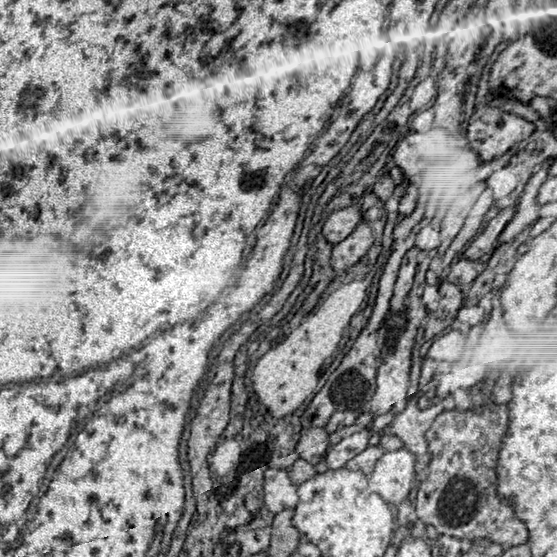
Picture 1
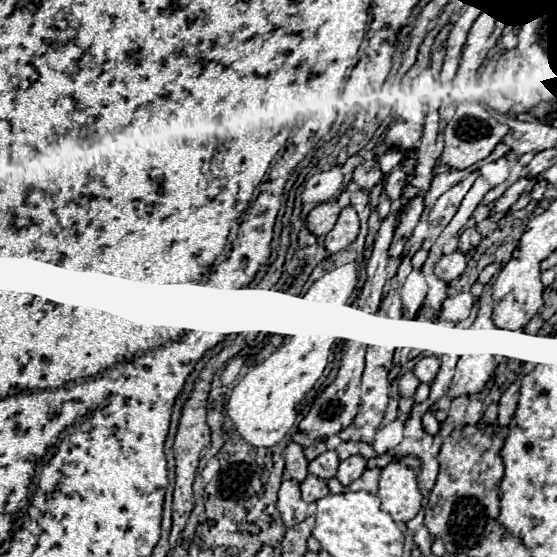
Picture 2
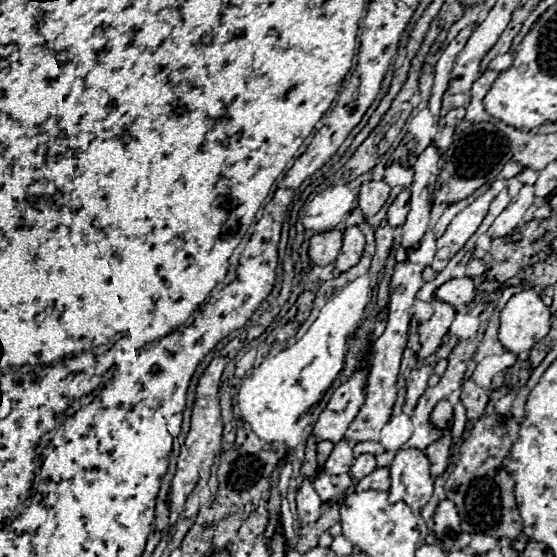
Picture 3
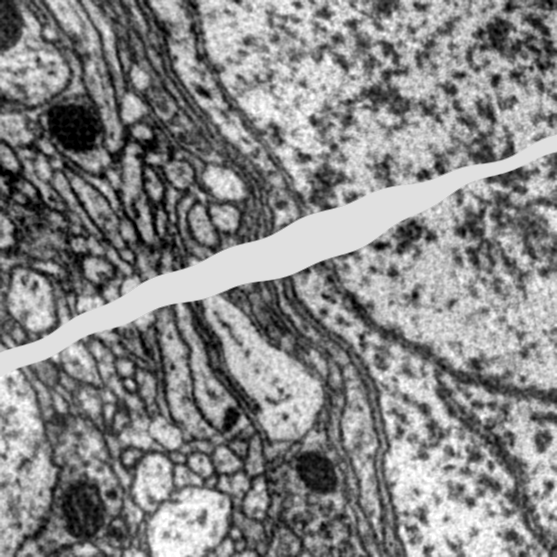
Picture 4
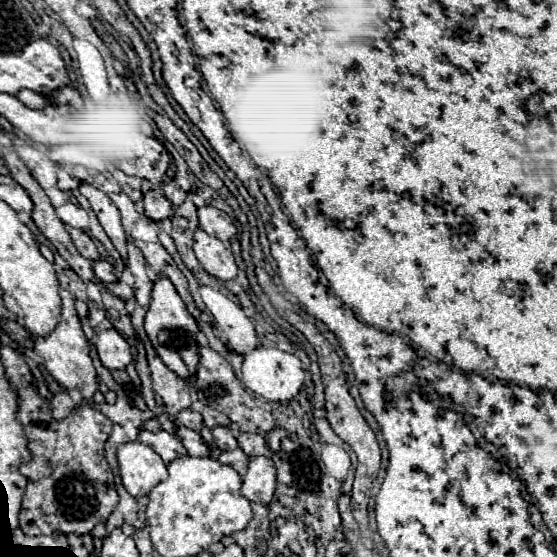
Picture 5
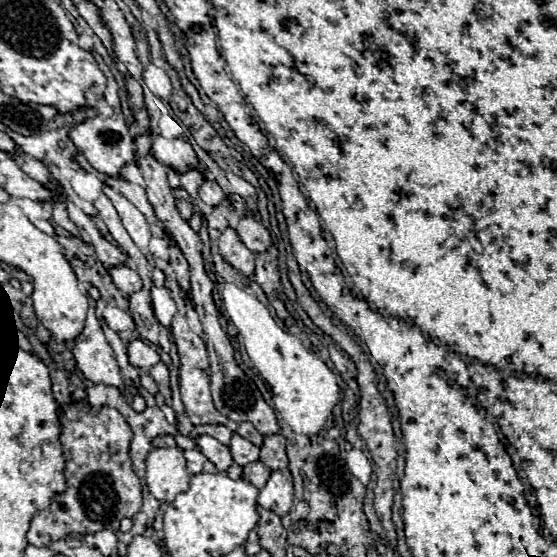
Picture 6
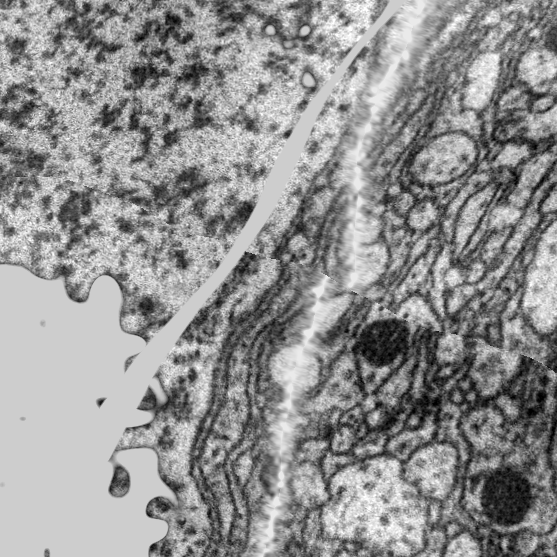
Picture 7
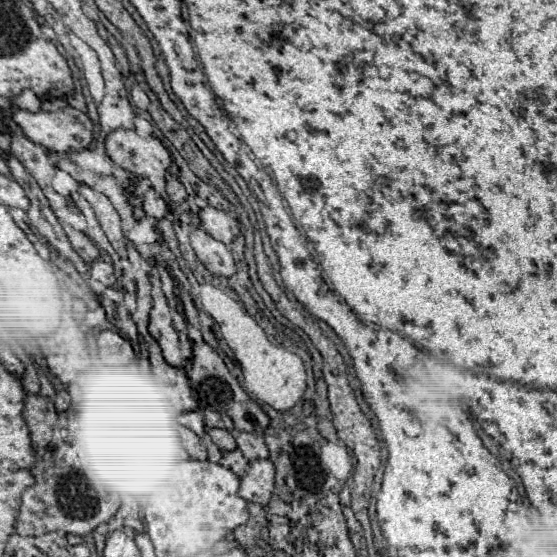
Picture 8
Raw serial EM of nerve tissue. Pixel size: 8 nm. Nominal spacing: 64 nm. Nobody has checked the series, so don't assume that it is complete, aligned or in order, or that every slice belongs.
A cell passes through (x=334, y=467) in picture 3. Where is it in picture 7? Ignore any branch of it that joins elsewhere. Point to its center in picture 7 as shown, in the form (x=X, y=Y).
(x=340, y=442)

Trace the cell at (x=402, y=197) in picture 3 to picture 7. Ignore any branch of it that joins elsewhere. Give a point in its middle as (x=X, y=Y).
(x=423, y=214)

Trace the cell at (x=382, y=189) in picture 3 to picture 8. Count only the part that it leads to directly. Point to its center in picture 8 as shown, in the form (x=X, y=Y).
(x=176, y=192)

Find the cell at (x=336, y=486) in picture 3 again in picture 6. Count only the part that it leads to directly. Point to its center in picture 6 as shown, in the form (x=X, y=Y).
(x=257, y=473)

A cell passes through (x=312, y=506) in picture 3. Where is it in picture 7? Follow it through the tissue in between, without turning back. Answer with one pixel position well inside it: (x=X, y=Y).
(x=309, y=487)

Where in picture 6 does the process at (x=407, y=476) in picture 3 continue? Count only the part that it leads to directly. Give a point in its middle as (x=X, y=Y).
(x=167, y=477)

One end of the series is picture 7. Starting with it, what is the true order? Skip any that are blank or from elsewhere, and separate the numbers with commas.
7, 5, 8, 1, 6, 2, 4, 3

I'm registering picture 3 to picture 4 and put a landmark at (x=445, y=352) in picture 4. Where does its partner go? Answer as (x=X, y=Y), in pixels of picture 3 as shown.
(x=113, y=328)

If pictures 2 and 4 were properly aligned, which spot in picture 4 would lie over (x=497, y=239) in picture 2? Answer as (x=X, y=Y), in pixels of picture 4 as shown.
(x=49, y=242)

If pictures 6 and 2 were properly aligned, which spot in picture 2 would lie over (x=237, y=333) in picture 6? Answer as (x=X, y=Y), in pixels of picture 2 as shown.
(x=334, y=344)

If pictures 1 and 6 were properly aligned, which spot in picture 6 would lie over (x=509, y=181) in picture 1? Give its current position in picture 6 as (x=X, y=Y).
(x=83, y=185)

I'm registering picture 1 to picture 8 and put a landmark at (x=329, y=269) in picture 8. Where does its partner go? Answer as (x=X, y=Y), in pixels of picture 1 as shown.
(x=234, y=267)

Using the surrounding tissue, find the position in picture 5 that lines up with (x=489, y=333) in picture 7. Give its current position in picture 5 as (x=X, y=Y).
(x=96, y=330)

